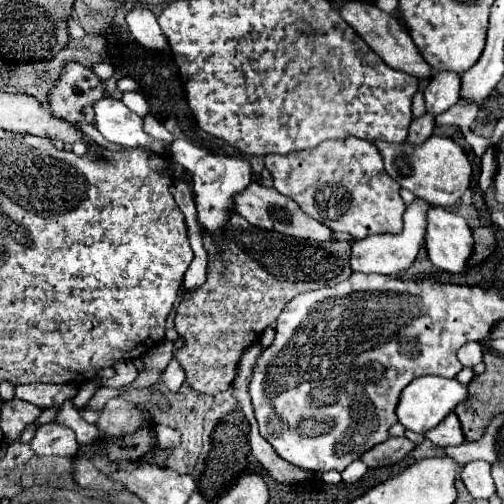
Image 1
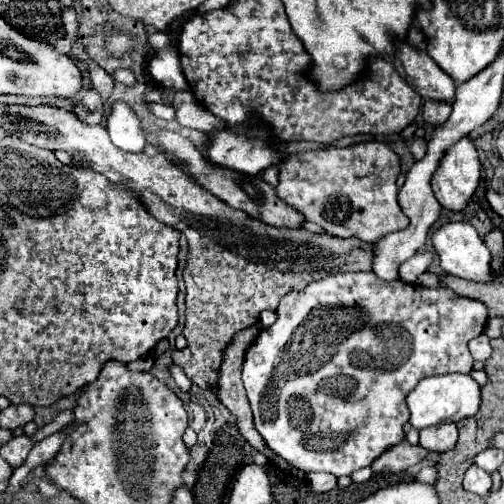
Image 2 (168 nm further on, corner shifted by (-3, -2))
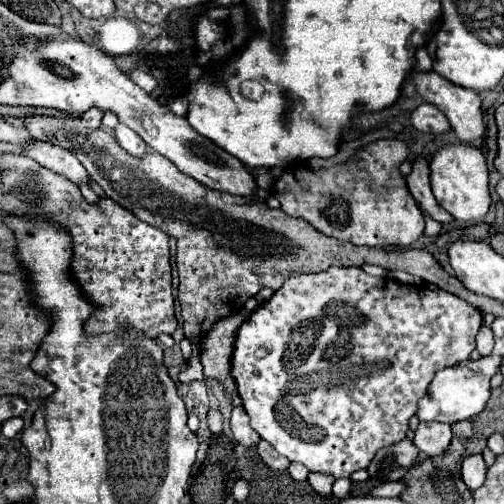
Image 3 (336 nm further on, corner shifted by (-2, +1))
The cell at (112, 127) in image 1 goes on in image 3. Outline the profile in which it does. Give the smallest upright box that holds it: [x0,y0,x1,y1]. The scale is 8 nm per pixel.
[115,123,147,157]

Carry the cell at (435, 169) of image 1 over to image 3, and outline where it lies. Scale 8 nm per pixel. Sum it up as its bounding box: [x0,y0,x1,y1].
[429,143,491,223]

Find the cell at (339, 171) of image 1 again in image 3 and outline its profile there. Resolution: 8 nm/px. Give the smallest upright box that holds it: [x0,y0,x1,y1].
[273,139,425,249]

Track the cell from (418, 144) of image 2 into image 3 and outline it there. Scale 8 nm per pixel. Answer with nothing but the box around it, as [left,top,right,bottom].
[407,157,453,225]

